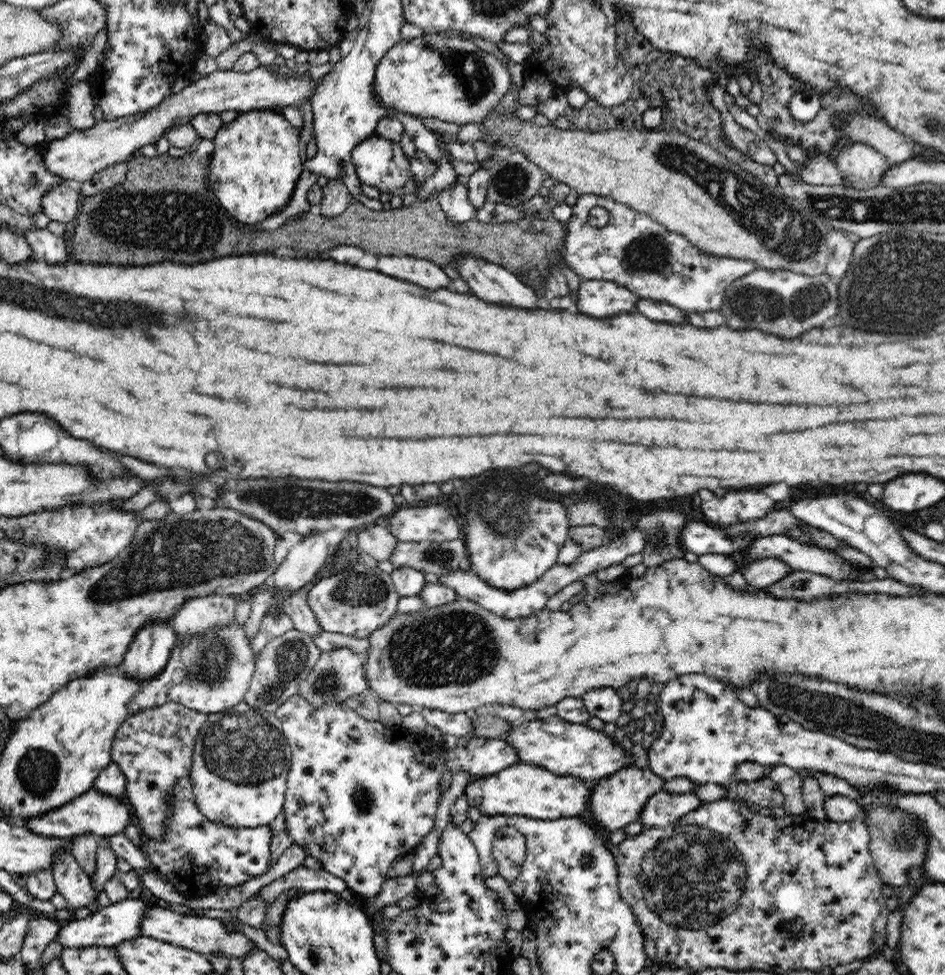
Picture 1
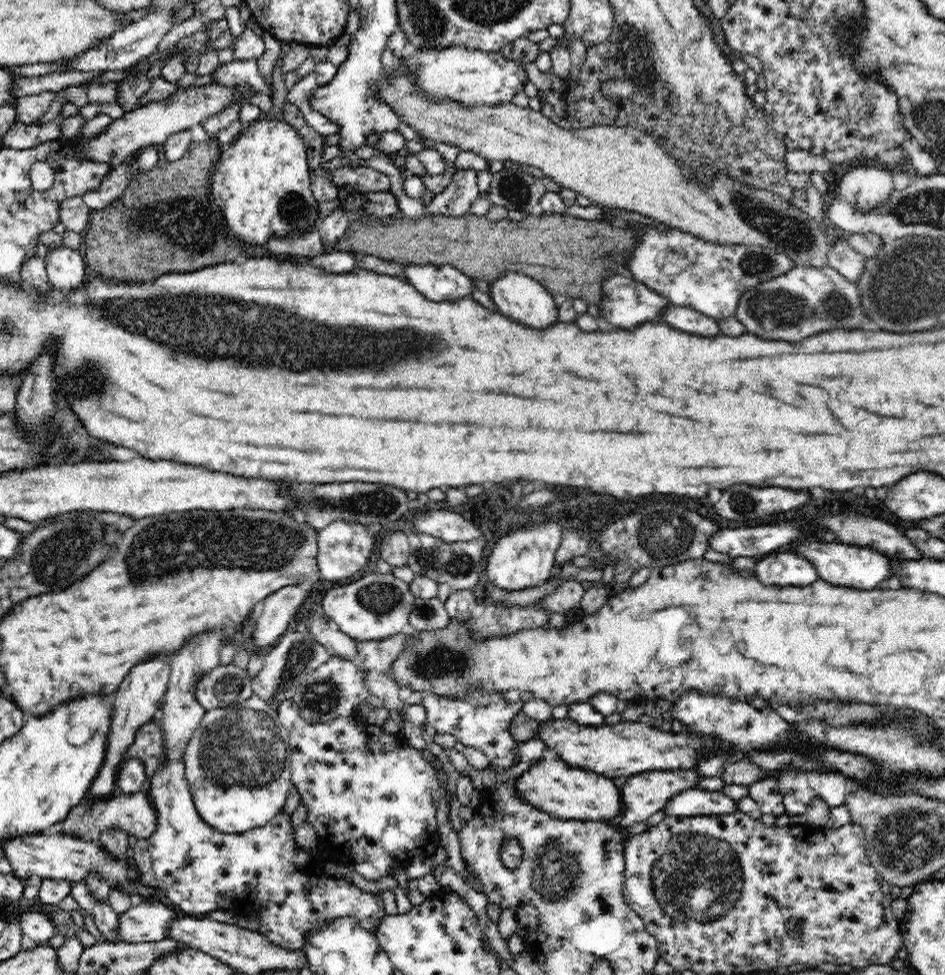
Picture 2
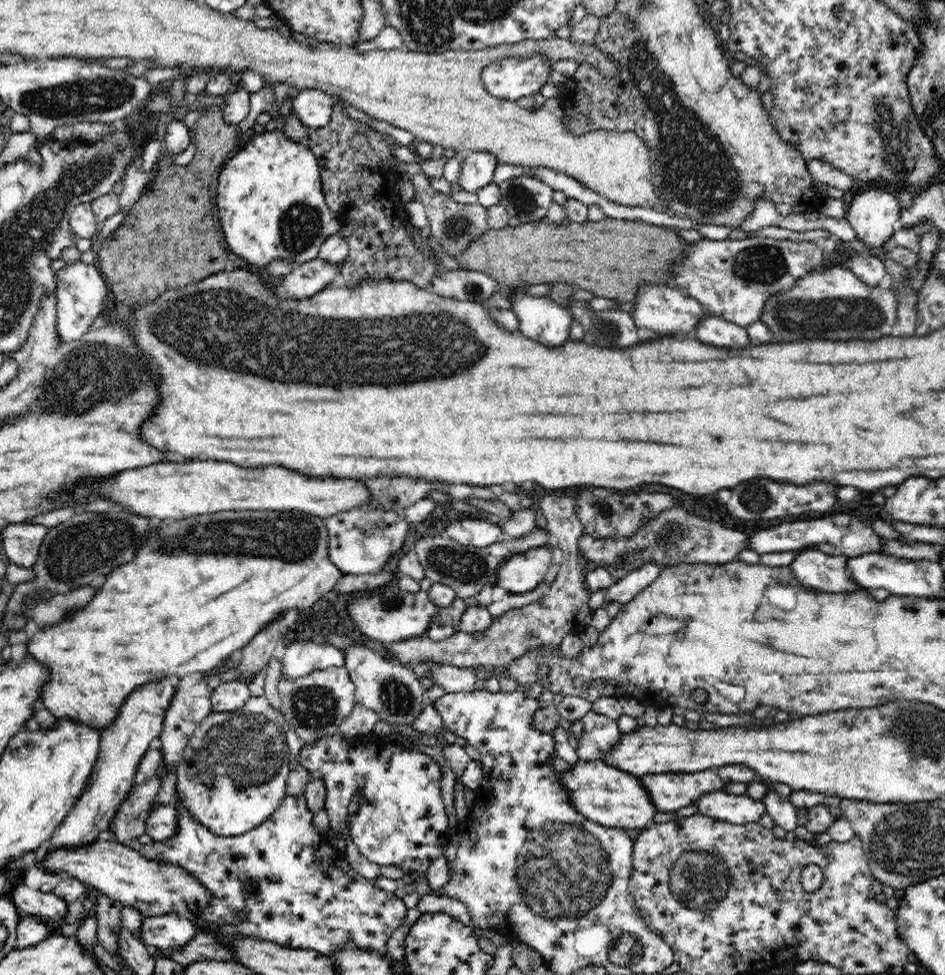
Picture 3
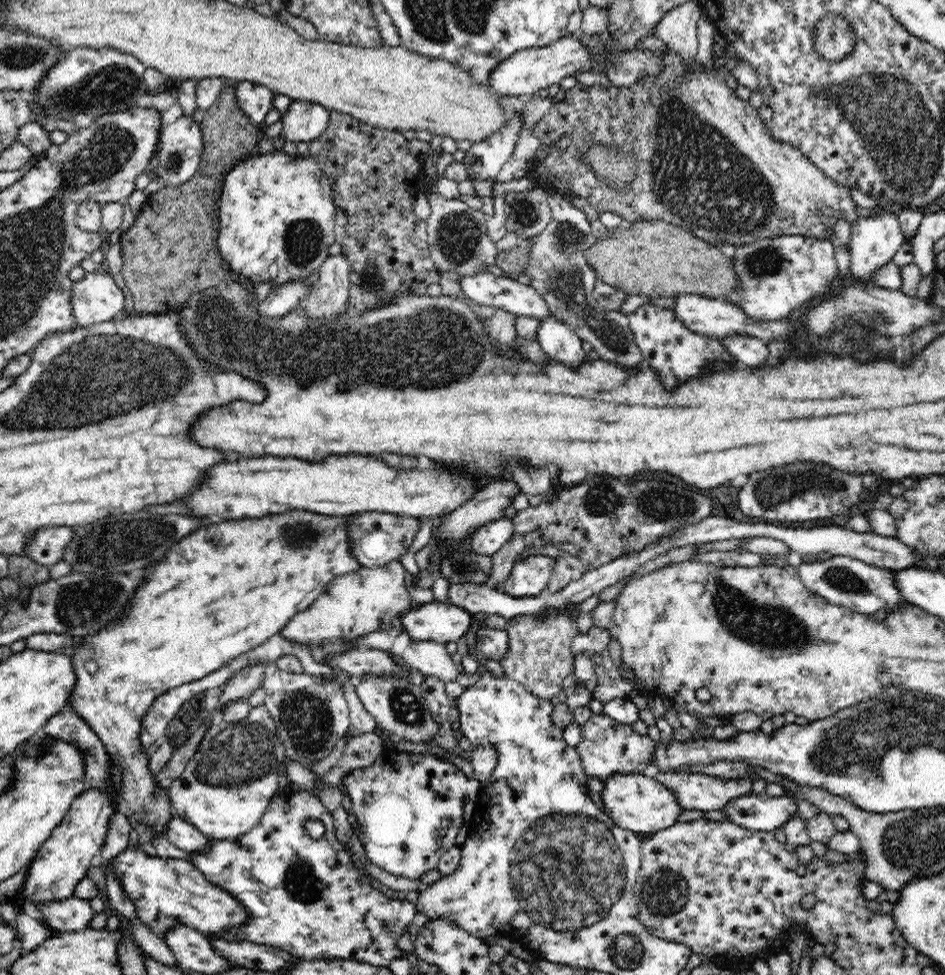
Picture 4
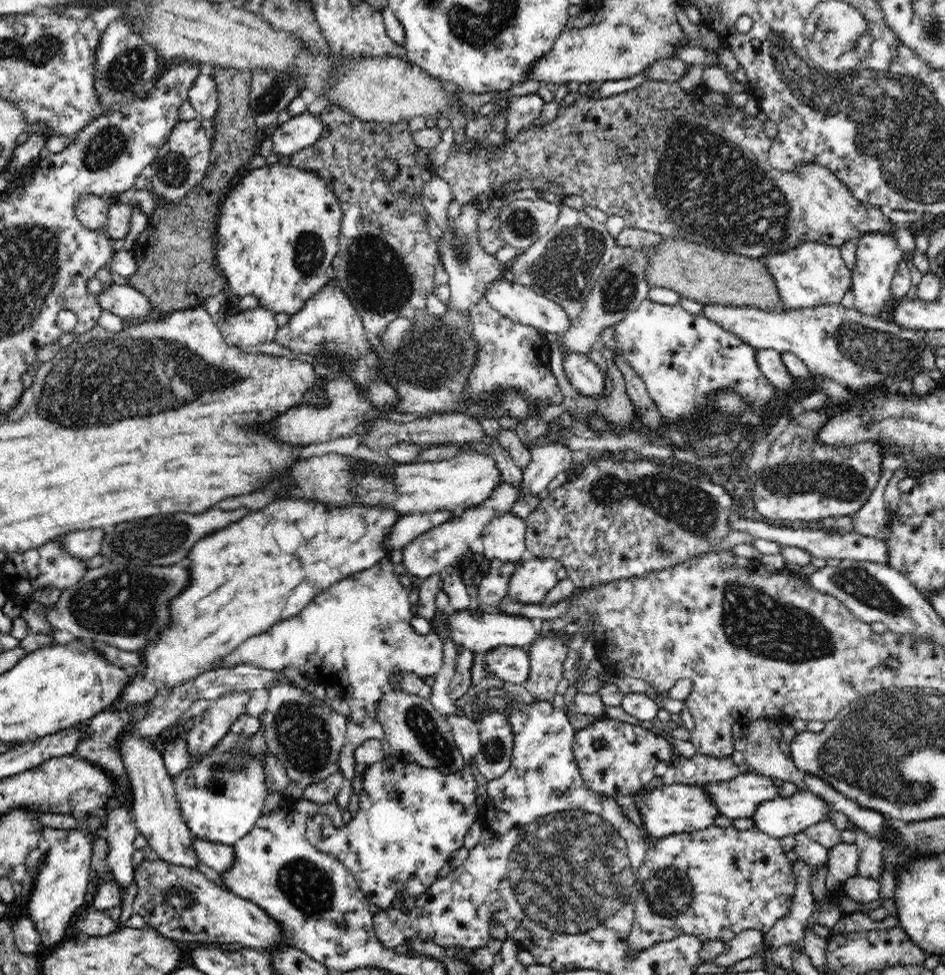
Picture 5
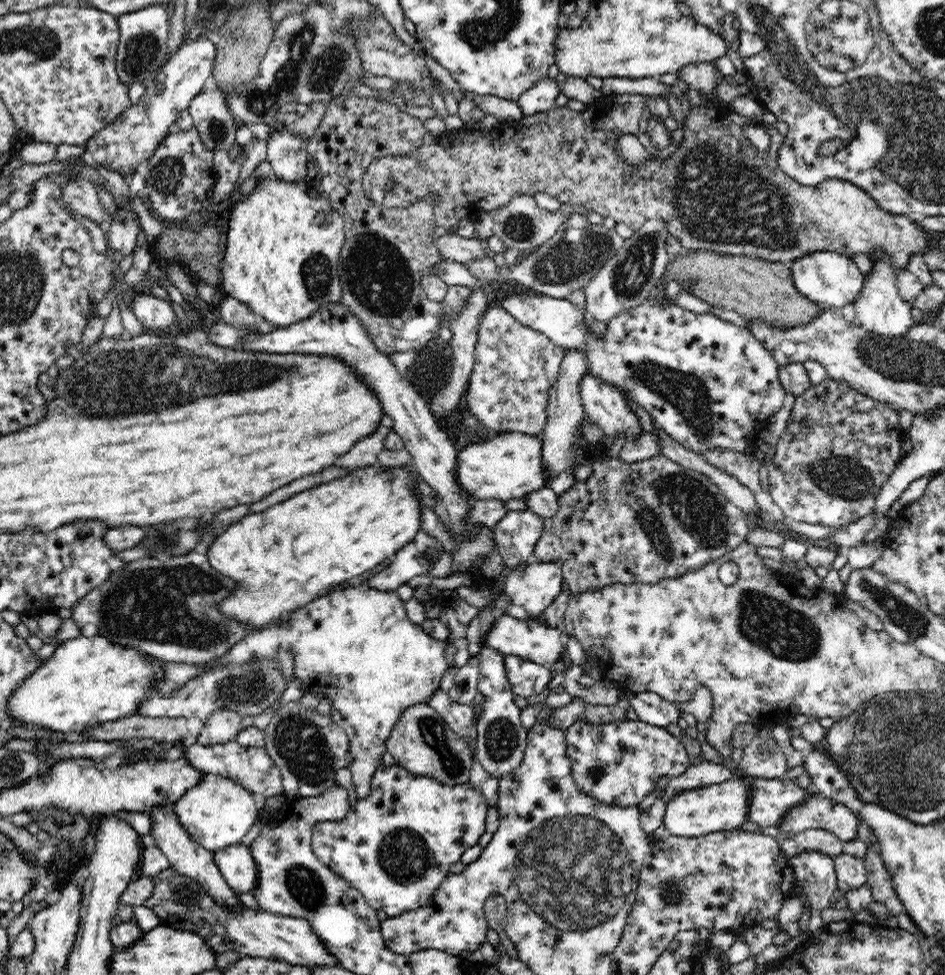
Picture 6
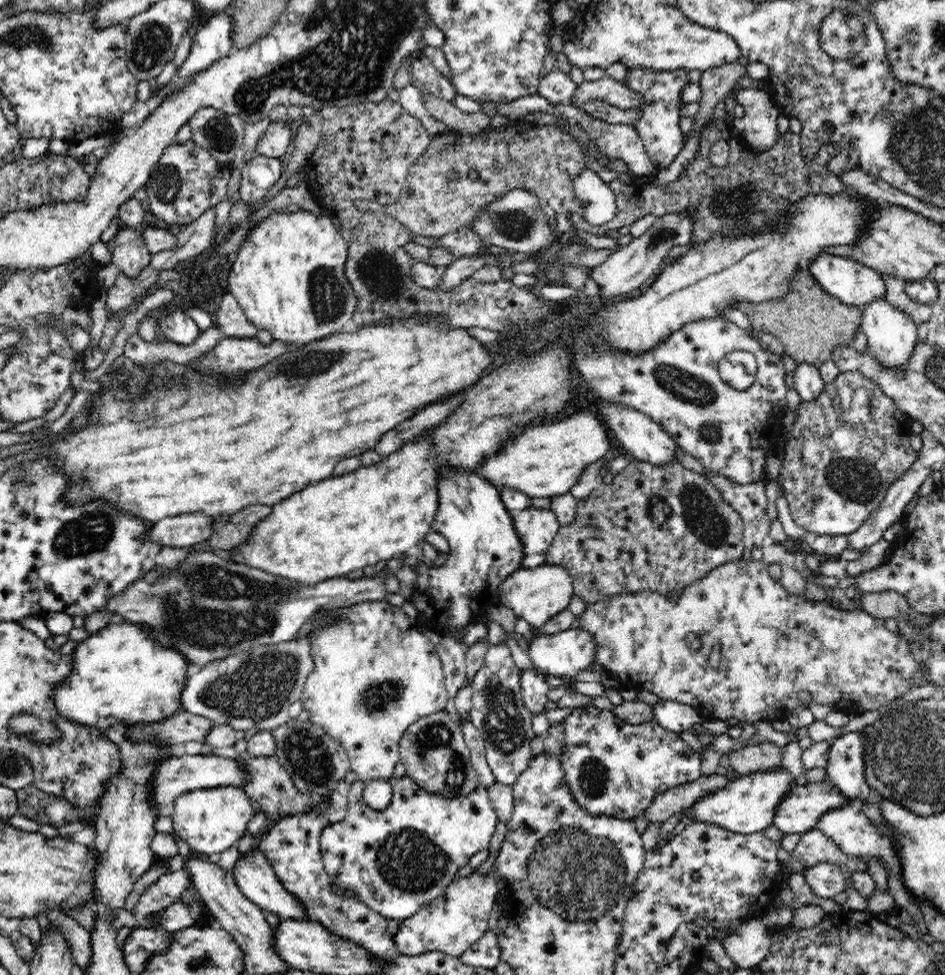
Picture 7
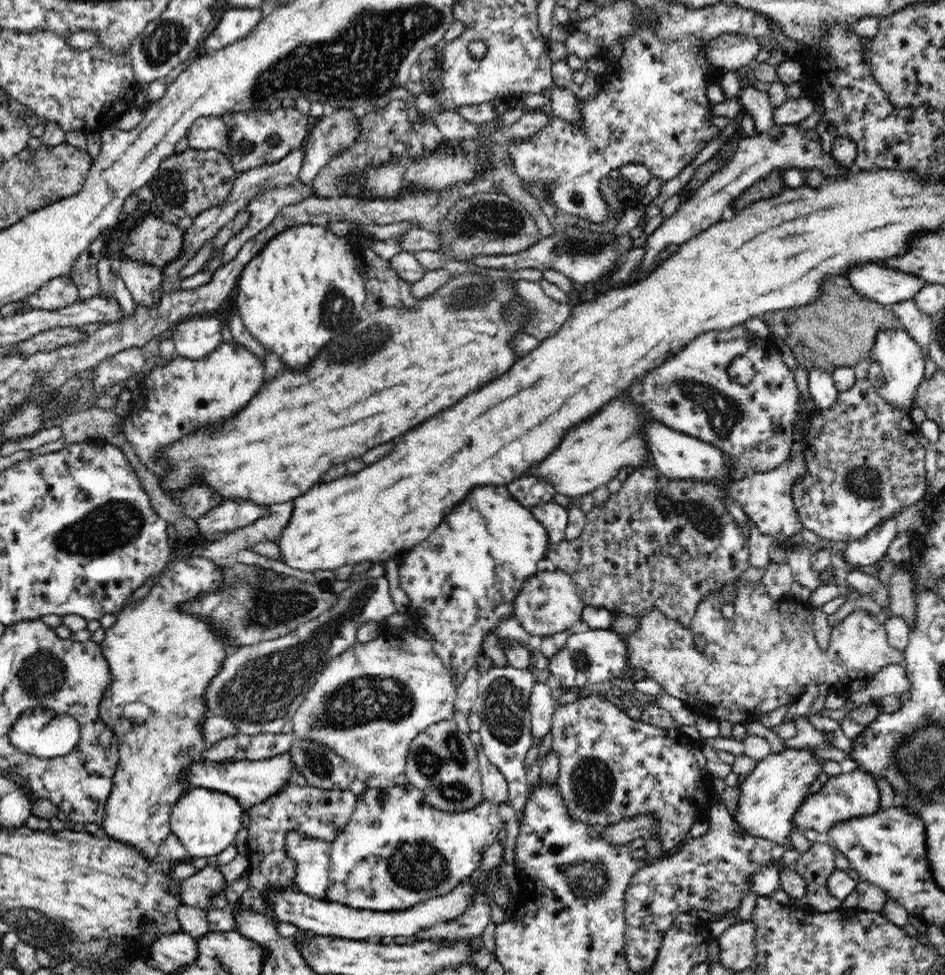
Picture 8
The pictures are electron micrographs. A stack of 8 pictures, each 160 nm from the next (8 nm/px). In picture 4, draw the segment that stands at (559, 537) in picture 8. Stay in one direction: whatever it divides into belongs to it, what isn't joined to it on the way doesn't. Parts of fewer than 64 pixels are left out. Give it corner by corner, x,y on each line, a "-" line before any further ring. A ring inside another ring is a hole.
498,519
476,527
468,542
472,550
492,556
514,534
515,528
511,519

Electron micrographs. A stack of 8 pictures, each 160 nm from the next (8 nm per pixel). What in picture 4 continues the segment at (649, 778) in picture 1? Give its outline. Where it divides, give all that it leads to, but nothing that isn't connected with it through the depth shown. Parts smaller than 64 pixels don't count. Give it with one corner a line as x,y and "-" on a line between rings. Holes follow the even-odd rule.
676,770
657,772
652,776
677,795
677,802
686,810
724,810
730,801
748,796
753,778
718,778
708,774
687,774

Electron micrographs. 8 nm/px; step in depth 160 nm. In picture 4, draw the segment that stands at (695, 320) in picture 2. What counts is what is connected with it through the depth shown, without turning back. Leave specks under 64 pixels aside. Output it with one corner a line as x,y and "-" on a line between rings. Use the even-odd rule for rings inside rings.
730,336
721,338
729,354
748,367
761,367
768,362
767,342
756,337

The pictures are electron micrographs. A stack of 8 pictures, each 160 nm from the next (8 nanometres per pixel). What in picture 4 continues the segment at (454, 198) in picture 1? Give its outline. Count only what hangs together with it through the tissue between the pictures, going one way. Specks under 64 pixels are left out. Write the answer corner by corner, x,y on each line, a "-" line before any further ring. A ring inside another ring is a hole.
512,115
508,122
486,140
472,143
470,150
464,154
466,173
473,180
495,180
502,167
512,157
522,128
520,115

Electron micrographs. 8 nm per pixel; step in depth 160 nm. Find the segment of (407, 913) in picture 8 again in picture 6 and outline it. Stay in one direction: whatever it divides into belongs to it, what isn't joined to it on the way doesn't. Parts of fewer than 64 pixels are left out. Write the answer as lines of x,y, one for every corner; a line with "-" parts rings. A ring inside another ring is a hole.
238,843
213,852
218,870
234,891
252,892
257,885
258,869
249,847

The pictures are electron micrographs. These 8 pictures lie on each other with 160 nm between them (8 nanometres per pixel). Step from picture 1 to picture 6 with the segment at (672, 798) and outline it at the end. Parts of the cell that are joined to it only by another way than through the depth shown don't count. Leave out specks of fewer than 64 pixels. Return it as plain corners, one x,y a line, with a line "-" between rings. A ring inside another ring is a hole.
817,792
804,804
790,809
777,827
779,832
788,832
792,837
804,830
824,829
834,833
842,842
848,842
857,839
858,823
860,820
849,808

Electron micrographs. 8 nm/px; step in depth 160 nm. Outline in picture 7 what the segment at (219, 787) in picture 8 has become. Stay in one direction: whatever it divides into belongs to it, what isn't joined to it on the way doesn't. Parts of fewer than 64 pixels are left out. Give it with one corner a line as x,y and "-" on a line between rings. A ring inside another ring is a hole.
183,755
182,758
168,758
157,768
153,780
153,802
156,802
158,816
171,816
175,800
184,793
216,787
242,787
249,780
246,767
236,759
217,755

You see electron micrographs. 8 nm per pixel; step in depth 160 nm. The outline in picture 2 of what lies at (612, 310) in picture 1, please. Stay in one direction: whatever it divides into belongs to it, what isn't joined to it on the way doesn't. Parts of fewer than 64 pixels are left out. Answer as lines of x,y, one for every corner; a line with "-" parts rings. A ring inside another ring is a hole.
625,273
612,275
602,281
602,301
599,304
601,325
616,324
620,329
631,329
645,322
663,322
663,310
669,307
670,300
662,295
648,289
642,282
638,282
632,276

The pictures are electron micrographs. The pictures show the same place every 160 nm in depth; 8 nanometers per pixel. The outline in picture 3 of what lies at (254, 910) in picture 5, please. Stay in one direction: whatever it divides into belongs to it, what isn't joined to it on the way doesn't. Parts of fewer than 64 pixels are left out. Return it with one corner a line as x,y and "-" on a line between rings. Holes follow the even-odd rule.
98,841
74,849
49,850
38,867
46,873
68,874
85,882
95,892
117,900
127,908
134,908
142,916
160,917
164,914
185,916
186,912
202,912
212,904
212,894
188,870
170,862
146,859
130,846
118,842

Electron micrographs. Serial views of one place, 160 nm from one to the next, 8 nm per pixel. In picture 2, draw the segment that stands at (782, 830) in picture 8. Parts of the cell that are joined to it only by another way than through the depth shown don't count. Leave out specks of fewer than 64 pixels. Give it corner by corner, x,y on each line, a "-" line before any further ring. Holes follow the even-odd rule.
547,756
517,778
515,792
536,810
554,818
615,824
622,810
619,783
620,780
600,776
578,767
568,767
564,761

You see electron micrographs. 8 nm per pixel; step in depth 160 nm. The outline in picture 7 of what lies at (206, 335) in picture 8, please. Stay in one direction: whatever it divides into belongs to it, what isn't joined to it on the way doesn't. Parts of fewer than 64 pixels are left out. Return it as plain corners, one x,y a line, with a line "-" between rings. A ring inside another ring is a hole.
180,309
160,316
156,324
158,324
158,332
165,340
179,345
192,344
202,332
194,320

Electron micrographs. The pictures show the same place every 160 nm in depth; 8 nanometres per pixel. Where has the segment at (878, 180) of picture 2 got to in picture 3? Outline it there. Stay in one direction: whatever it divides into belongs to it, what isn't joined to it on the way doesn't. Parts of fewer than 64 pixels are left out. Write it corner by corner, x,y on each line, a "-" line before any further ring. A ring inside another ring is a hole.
860,188
848,206
847,222
854,230
855,238
862,240
869,250
881,250
882,245
893,237
894,231
900,227
900,210
896,195
887,192
885,188

